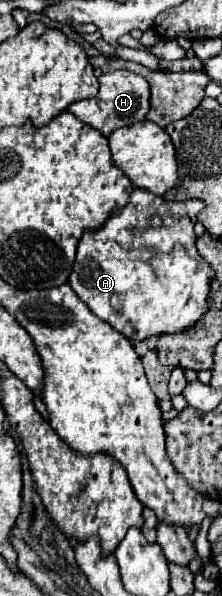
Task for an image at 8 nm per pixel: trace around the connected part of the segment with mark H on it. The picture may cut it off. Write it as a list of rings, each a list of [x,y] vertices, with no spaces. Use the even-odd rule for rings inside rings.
[[[127,69],[111,71],[111,73],[103,73],[99,77],[99,85],[101,87],[99,87],[99,93],[95,99],[75,101],[67,107],[67,111],[71,111],[77,119],[81,119],[89,127],[97,129],[105,137],[111,135],[119,127],[127,127],[127,125],[133,125],[133,123],[145,119],[145,115],[149,111],[149,83],[141,75],[135,75]]]

